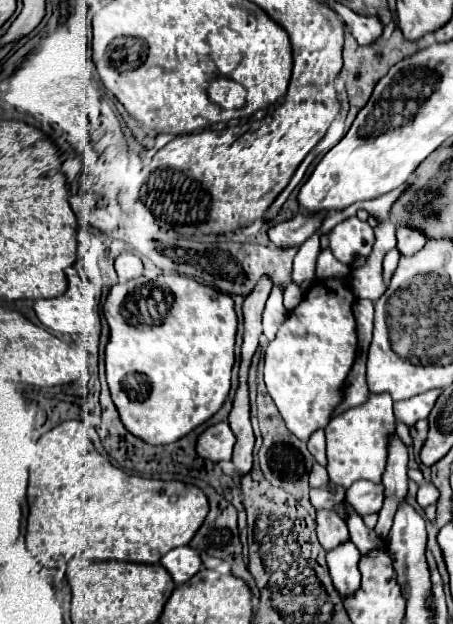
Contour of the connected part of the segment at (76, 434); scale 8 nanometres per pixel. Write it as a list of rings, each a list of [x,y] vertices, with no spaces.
[[[77,419],[59,423],[37,441],[37,455],[29,467],[27,503],[29,517],[25,543],[29,553],[43,567],[61,567],[71,557],[81,555],[87,545],[89,557],[99,561],[117,559],[133,563],[159,563],[167,551],[191,541],[209,511],[205,493],[195,485],[143,479],[137,475],[127,475],[119,467],[111,465],[95,451],[93,441],[87,435],[87,425]]]

